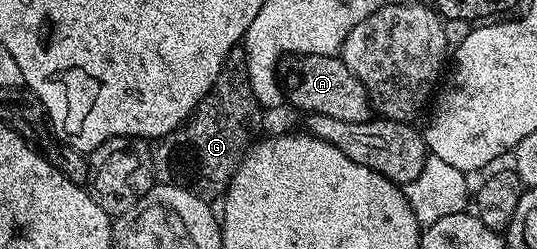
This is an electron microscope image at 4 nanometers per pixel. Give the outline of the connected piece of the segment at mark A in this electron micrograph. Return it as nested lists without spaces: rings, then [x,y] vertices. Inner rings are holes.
[[[299,54],[292,59],[289,67],[283,70],[283,98],[297,110],[305,110],[306,115],[322,114],[335,116],[335,120],[348,122],[367,122],[371,118],[369,91],[332,54]]]

